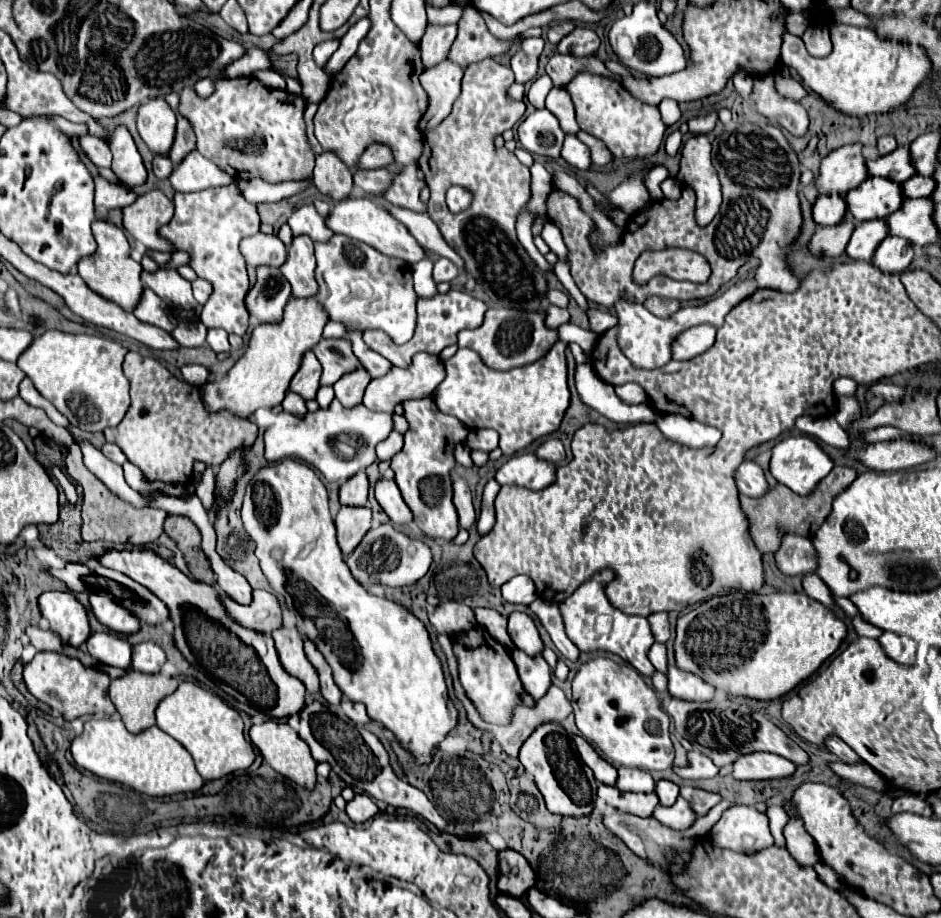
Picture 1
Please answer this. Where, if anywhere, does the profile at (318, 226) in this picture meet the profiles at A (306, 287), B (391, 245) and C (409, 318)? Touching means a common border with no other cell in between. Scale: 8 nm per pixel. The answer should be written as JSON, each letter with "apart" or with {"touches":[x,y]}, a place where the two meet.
{"A":{"touches":[305,235]},"B":{"touches":[328,226]},"C":{"touches":[325,241]}}

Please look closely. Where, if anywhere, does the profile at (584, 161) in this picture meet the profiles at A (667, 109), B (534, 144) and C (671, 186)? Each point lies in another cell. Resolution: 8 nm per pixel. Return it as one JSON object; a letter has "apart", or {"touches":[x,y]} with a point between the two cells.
{"A":"apart","B":{"touches":[562,145]},"C":"apart"}

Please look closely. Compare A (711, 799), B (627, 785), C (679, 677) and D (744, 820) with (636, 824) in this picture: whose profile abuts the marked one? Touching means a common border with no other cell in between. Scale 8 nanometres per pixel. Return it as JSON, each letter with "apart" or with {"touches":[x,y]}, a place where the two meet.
{"A":{"touches":[710,809]},"B":"apart","C":"apart","D":{"touches":[720,818]}}

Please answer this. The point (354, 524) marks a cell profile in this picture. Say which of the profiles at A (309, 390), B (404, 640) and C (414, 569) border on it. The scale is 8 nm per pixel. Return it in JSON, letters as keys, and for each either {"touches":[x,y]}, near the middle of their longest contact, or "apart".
{"A":"apart","B":{"touches":[337,540]},"C":{"touches":[358,544]}}

